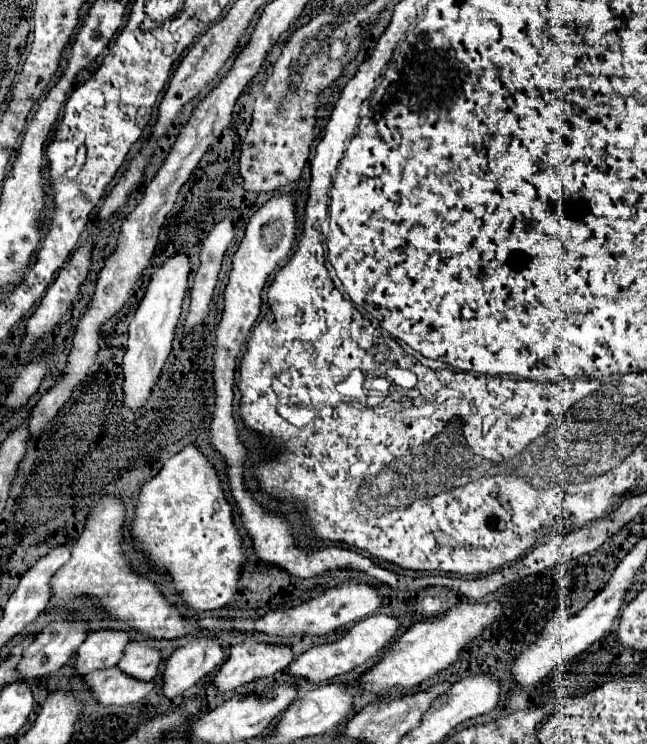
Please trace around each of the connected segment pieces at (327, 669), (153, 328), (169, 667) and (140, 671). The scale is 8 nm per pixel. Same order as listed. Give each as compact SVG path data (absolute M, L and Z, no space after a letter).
M375 615L375 617L367 617L363 621L359 621L355 627L351 627L349 631L345 631L343 635L339 635L339 639L331 641L331 643L323 643L317 647L307 649L305 653L301 653L289 667L287 673L295 679L307 679L309 683L317 685L317 683L325 683L333 677L339 677L343 673L353 671L355 667L365 665L367 661L375 659L389 643L391 639L397 637L397 625L399 621L387 615Z
M179 251L161 269L155 271L147 287L147 293L141 299L139 309L129 325L129 341L127 341L125 361L123 361L123 403L131 411L145 407L153 387L157 385L163 365L171 353L175 325L179 321L181 303L187 291L187 275L189 275L189 259L183 251Z
M201 637L189 641L165 661L161 677L163 697L169 701L175 699L177 695L191 689L203 677L215 673L223 661L225 657L219 639Z
M145 639L131 641L123 649L123 657L119 659L117 667L139 681L151 681L157 675L161 663L161 653L153 649Z

